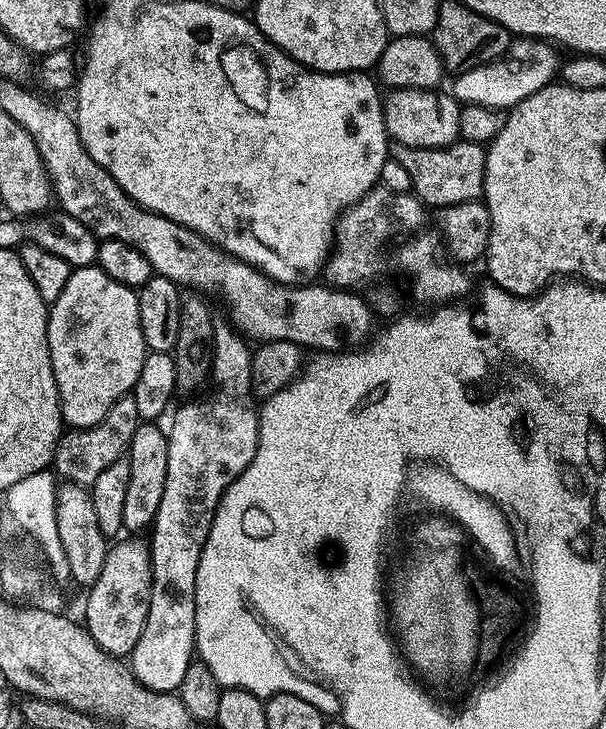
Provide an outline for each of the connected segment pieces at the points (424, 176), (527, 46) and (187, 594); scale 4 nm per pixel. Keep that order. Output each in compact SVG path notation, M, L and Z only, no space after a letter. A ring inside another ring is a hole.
M460 140L445 148L415 148L393 143L390 156L391 159L402 162L406 174L410 174L412 192L423 200L425 205L443 210L467 200L479 200L483 197L486 174L485 151L485 145L472 144L468 140Z
M516 38L508 47L505 56L492 60L477 68L471 68L459 73L450 87L450 94L461 105L490 106L507 110L513 108L518 102L530 98L538 90L553 83L558 72L557 49L551 43L531 38Z
M217 323L212 329L210 341L210 380L216 383L216 393L209 400L196 400L173 411L172 428L168 433L168 457L166 458L166 486L162 486L162 502L150 529L150 562L152 585L150 586L150 610L146 614L146 626L142 626L142 638L134 646L130 657L132 673L136 681L152 692L176 692L186 670L194 663L196 646L196 579L202 550L214 522L216 507L224 492L250 466L260 445L260 418L257 409L247 404L252 392L251 347L244 345L241 335L231 323Z

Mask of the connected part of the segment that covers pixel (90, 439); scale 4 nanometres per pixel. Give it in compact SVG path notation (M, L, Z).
M131 394L122 397L110 406L110 410L106 410L106 418L102 418L102 422L98 422L93 428L81 428L71 434L61 435L51 463L55 475L69 484L92 485L98 474L102 474L102 470L110 466L110 462L125 459L134 438L134 430L138 430L141 423L138 406L134 406L134 398Z

